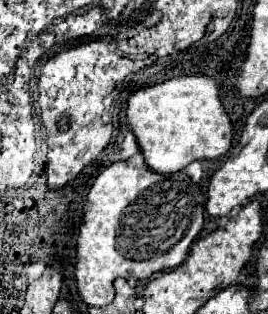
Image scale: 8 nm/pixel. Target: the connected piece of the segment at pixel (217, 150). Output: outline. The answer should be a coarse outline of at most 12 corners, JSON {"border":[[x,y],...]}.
{"border":[[210,77],[138,89],[126,119],[146,167],[176,173],[230,149]]}

